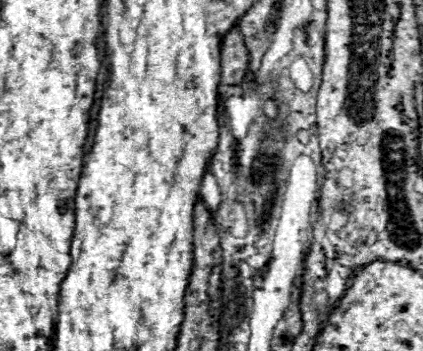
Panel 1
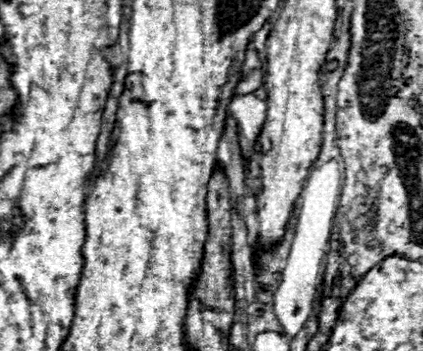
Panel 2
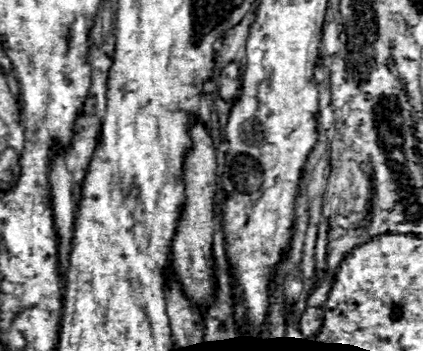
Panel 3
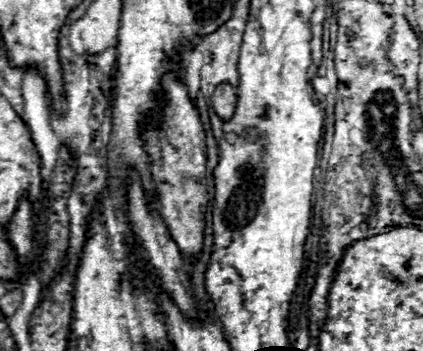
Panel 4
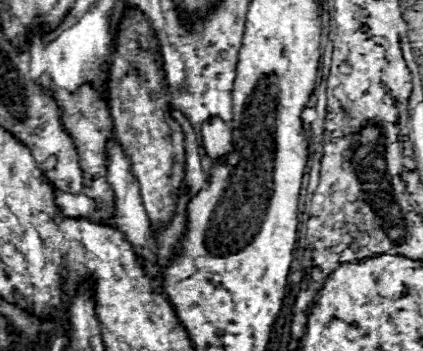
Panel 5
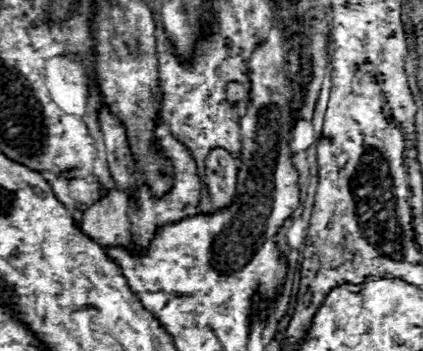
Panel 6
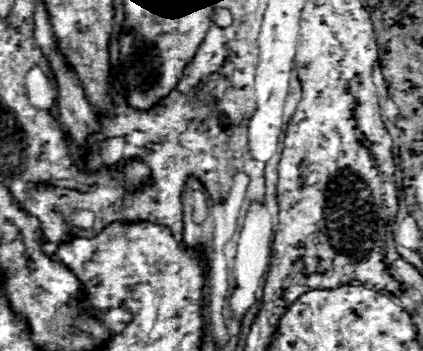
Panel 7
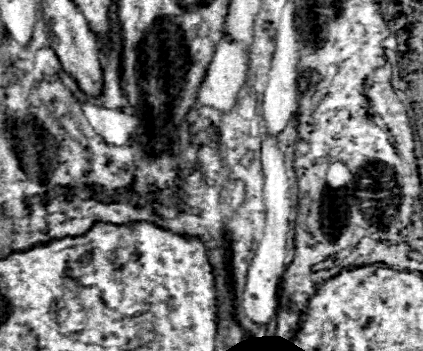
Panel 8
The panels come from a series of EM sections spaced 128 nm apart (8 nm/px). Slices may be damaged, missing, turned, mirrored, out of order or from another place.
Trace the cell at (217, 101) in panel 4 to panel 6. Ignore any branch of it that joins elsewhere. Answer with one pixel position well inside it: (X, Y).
(221, 167)

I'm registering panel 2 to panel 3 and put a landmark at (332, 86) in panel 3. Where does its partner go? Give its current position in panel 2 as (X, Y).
(344, 105)

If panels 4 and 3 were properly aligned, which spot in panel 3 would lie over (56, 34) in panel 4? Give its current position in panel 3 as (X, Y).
(60, 29)

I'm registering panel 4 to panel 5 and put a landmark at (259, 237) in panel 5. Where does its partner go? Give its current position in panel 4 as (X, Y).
(273, 216)

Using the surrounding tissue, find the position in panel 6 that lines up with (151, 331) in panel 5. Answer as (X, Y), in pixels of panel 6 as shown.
(149, 345)

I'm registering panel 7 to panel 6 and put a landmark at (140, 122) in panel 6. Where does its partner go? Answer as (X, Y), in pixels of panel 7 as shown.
(113, 123)

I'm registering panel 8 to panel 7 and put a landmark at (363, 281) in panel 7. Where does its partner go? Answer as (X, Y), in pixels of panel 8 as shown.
(393, 255)

